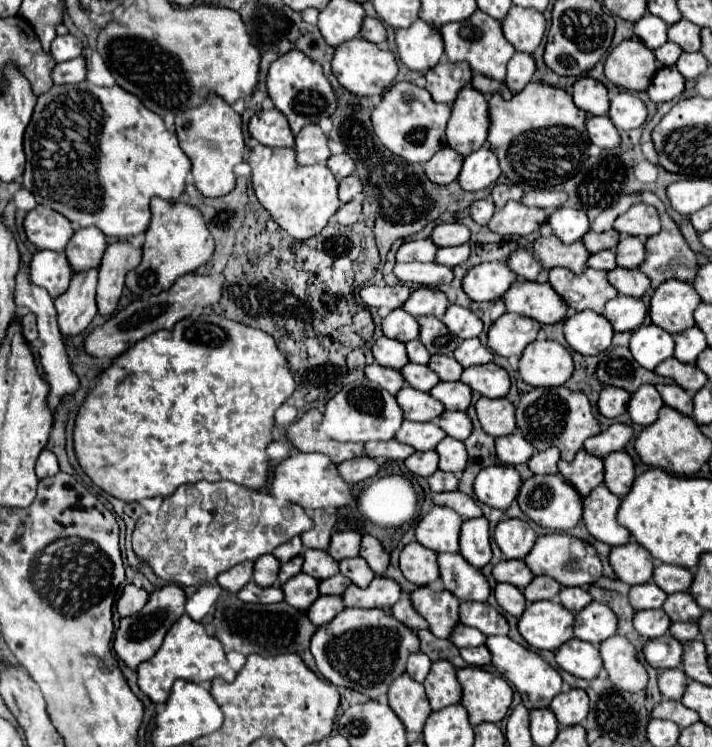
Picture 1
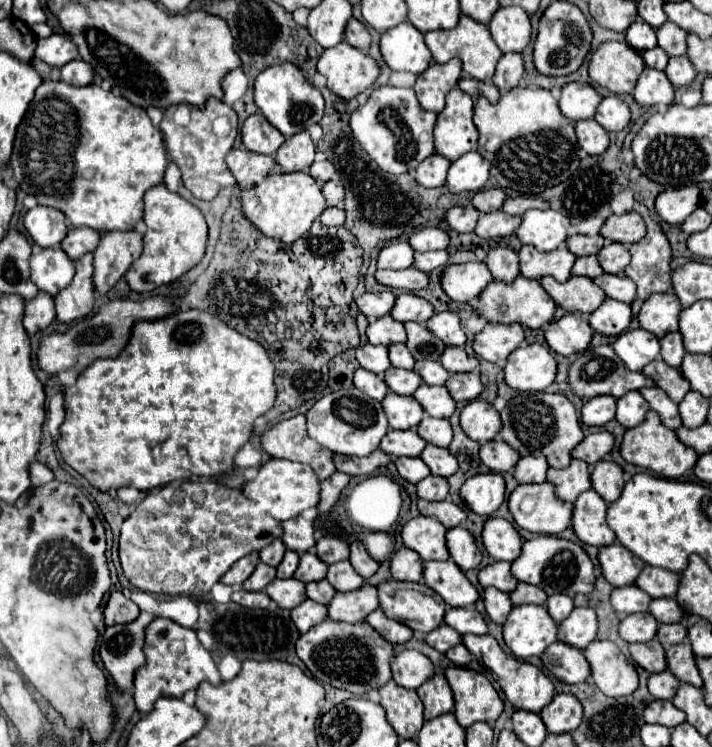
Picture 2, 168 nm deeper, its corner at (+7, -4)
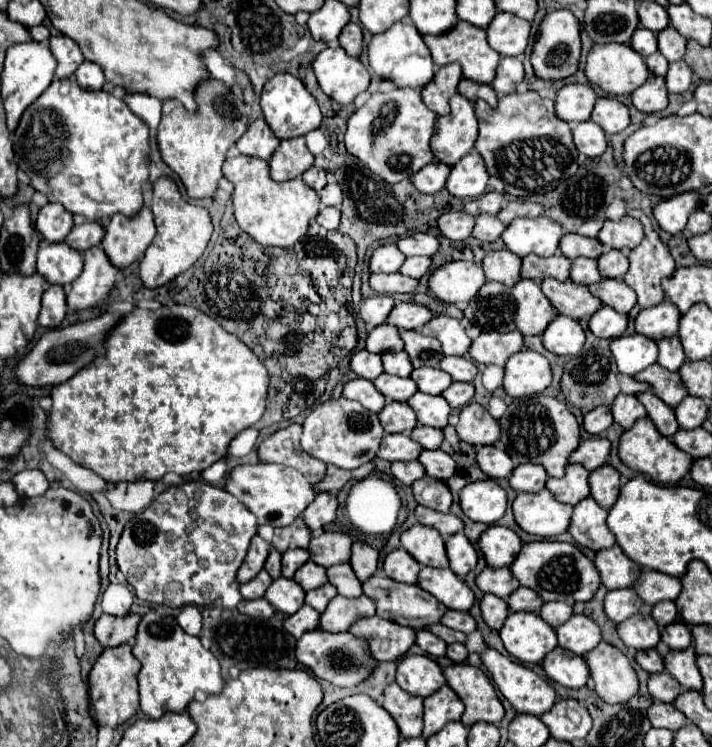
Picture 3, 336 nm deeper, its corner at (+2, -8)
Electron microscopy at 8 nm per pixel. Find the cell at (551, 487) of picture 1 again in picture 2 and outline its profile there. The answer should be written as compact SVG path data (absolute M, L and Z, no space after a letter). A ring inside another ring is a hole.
M518 485L508 497L508 507L514 521L532 533L558 535L572 519L572 503L562 501L556 495L554 485Z

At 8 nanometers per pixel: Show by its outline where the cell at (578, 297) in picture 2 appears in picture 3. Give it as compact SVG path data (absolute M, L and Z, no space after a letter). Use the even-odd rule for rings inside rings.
M549 277L541 283L541 291L557 309L559 315L567 315L575 321L583 317L591 317L603 305L597 297L589 293L587 285L575 285L573 281L559 283Z

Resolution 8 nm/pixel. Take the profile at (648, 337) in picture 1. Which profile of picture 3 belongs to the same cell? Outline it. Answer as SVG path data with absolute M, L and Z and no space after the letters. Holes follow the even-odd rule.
M621 335L611 341L611 353L623 375L635 375L657 361L657 343L643 335Z

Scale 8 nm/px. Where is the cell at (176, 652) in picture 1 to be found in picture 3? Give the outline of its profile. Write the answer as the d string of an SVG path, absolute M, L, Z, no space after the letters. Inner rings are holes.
M149 611L141 617L133 655L141 661L141 669L137 673L141 711L151 719L159 719L169 711L183 713L197 691L203 691L205 695L217 695L223 689L219 661L201 645L199 637L187 635L169 615L163 617L157 611Z

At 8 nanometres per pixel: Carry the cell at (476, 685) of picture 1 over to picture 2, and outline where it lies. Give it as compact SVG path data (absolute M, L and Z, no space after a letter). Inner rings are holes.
M452 665L444 671L444 675L454 691L454 715L464 729L476 721L490 725L496 723L504 709L504 703L498 691L482 673Z

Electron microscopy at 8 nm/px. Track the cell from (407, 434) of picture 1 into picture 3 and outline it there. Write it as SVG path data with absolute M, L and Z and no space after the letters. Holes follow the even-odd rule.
M385 435L377 457L389 463L393 461L413 461L421 453L421 445L409 435Z

